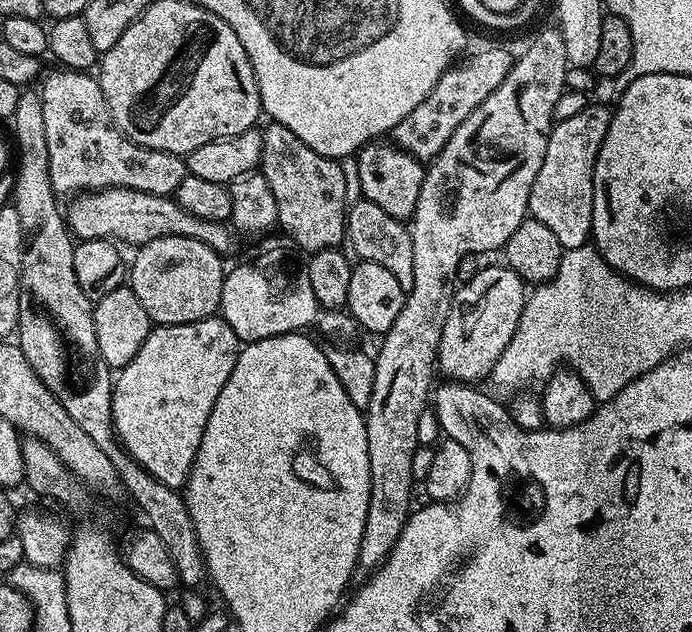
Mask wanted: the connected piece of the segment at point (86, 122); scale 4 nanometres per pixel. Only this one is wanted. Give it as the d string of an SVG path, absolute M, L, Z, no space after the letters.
M56 70L38 88L46 125L46 150L52 189L60 198L102 188L129 188L146 194L172 196L182 186L186 164L173 152L147 148L125 136L112 120L102 86L84 70Z

